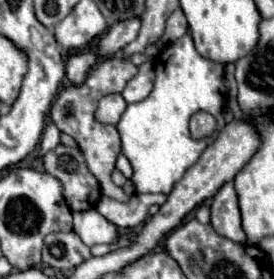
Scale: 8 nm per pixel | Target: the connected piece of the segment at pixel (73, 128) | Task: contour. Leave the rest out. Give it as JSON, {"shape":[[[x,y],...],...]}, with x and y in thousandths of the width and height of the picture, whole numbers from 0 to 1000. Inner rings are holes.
{"shape":[[[391,204],[376,219],[361,219],[310,276],[310,290],[296,305],[245,305],[215,326],[208,355],[186,376],[186,427],[193,441],[215,455],[215,470],[259,484],[296,548],[310,556],[310,577],[325,591],[325,613],[347,627],[347,642],[369,663],[369,692],[383,706],[405,706],[420,720],[471,720],[471,699],[456,699],[456,685],[442,670],[427,670],[405,649],[405,620],[420,606],[420,570],[442,548],[442,505],[434,505],[434,477],[412,448],[398,441],[361,441],[347,427],[347,398],[354,398],[354,369],[369,348],[405,341],[405,333],[442,333],[464,305],[464,290],[478,276],[500,269],[500,240],[471,219],[471,211],[420,211],[420,204]]]}

